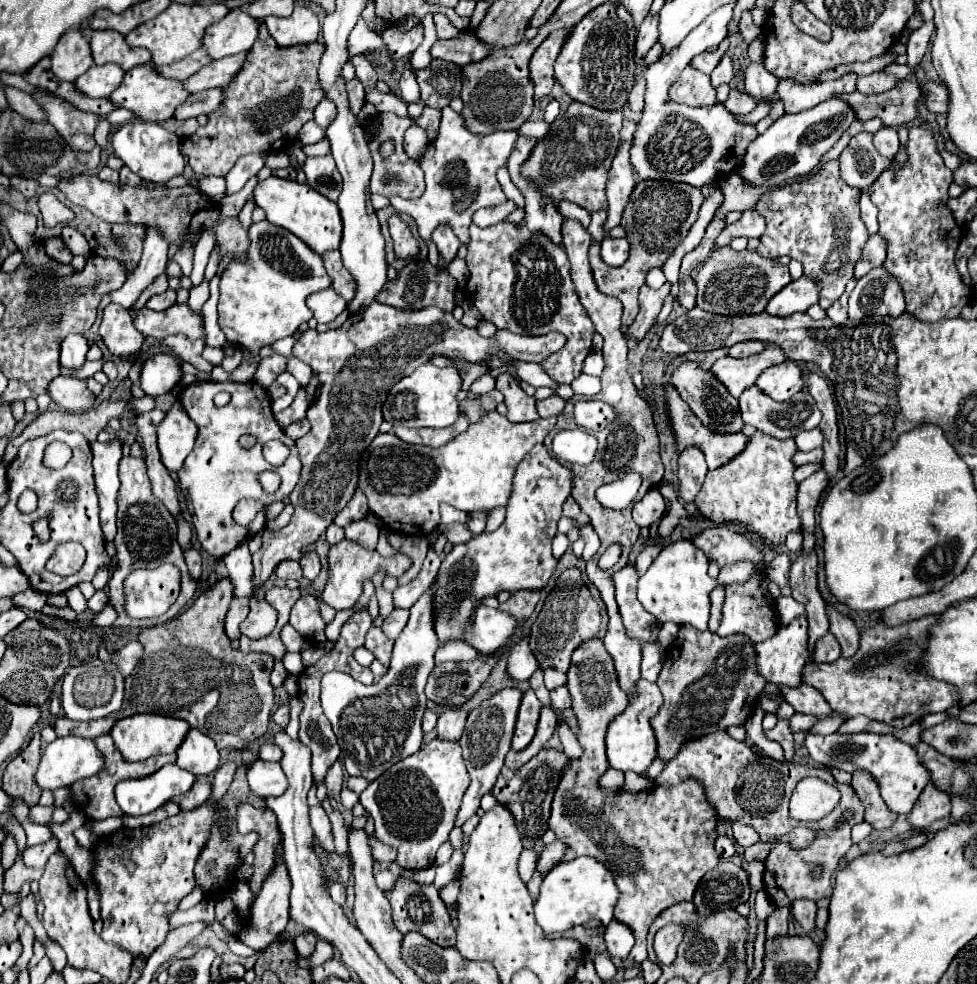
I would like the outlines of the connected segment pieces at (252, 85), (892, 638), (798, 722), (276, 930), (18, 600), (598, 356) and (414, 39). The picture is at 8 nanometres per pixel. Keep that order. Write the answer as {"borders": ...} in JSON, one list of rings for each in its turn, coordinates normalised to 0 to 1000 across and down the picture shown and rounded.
{"borders":[[[[266,24],[266,35],[264,35],[258,51],[254,51],[250,67],[246,69],[242,79],[237,79],[237,83],[227,89],[229,104],[225,106],[225,112],[213,116],[213,126],[203,130],[203,134],[194,140],[197,148],[190,152],[194,171],[203,179],[231,179],[235,175],[235,171],[242,167],[242,163],[250,157],[260,157],[260,154],[280,157],[280,154],[287,154],[287,152],[295,150],[297,146],[301,146],[299,142],[303,142],[307,130],[315,122],[319,122],[321,110],[332,100],[332,93],[325,85],[325,65],[328,65],[330,55],[332,55],[332,45],[328,45],[328,43],[303,45],[303,47],[289,49],[274,35],[272,26]]],[[[960,626],[942,628],[917,638],[895,632],[882,642],[880,659],[872,669],[858,669],[852,675],[825,673],[821,681],[821,693],[835,699],[852,717],[852,722],[864,730],[884,726],[911,738],[925,740],[940,734],[948,726],[968,724],[972,717],[981,715],[979,699],[948,685],[931,685],[925,681],[929,673],[942,669],[946,663],[950,638],[958,632],[958,628]]],[[[814,725],[811,730],[809,730],[809,742],[811,744],[819,744],[819,742],[829,742],[833,738],[833,734],[838,731],[834,728],[829,728],[825,726]]],[[[282,870],[282,876],[278,880],[278,884],[274,886],[274,892],[270,892],[268,896],[268,904],[264,907],[262,915],[260,915],[260,921],[258,921],[258,937],[252,945],[246,945],[244,953],[260,963],[260,965],[268,965],[270,961],[274,961],[276,957],[280,957],[293,943],[295,939],[295,913],[297,913],[297,902],[299,902],[299,896],[295,892],[295,884],[291,880],[291,872],[289,870]]],[[[27,600],[27,602],[23,602],[23,604],[18,604],[18,606],[14,606],[12,608],[12,614],[16,616],[16,618],[29,618],[29,620],[41,620],[45,614],[47,614],[47,604],[41,604],[41,602],[35,602],[35,600]]],[[[605,357],[598,367],[597,379],[614,383],[619,374],[615,357]]],[[[405,26],[395,28],[395,33],[391,35],[397,53],[401,55],[403,61],[422,55],[422,51],[426,51],[432,43],[432,26],[426,26],[418,33],[409,33]]]]}

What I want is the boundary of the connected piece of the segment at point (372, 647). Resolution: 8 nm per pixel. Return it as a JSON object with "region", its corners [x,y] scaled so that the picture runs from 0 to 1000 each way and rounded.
{"region":[[[381,636],[375,644],[375,659],[379,663],[383,663],[385,671],[389,671],[393,677],[397,677],[399,673],[399,665],[401,665],[401,657],[403,657],[403,650],[395,648],[393,642],[385,636]]]}

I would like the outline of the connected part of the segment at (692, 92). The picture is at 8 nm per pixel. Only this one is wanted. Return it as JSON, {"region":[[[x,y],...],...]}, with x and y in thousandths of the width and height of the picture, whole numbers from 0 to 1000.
{"region":[[[706,65],[696,73],[694,81],[686,89],[688,102],[704,108],[729,108],[733,106],[733,93],[727,85],[727,77],[708,69]]]}

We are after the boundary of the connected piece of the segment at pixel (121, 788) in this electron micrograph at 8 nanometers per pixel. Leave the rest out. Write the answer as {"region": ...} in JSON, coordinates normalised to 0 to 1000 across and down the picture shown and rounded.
{"region":[[[172,776],[151,791],[123,795],[119,799],[119,815],[131,829],[154,827],[168,819],[174,811],[192,805],[199,795],[201,789],[197,785],[184,783],[180,776]]]}

